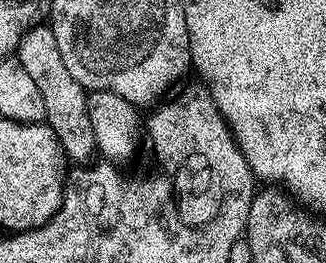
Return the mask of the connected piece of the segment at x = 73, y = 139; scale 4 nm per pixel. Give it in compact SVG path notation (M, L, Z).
M39 23L25 31L16 50L16 59L40 90L46 112L45 124L50 126L62 144L67 158L74 163L87 162L96 151L88 93L80 83L76 83L76 79L72 79L68 67L64 67L64 59L60 59L60 46L56 44L56 35L52 35L49 24Z

